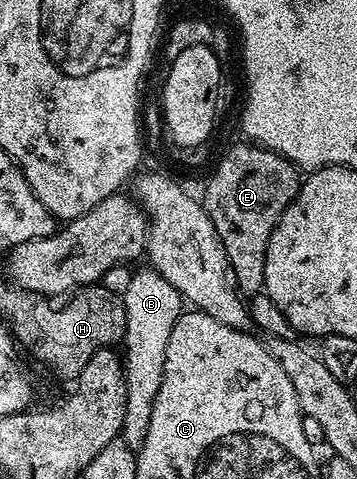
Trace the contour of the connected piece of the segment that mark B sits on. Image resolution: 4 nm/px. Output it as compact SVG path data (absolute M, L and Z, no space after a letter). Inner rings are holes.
M154 269L136 270L131 276L131 284L122 296L127 314L127 334L124 344L124 371L126 373L126 413L121 437L135 449L143 443L152 416L153 403L164 377L165 349L169 346L169 333L177 325L185 310L185 300ZM126 351L127 353L126 353Z

